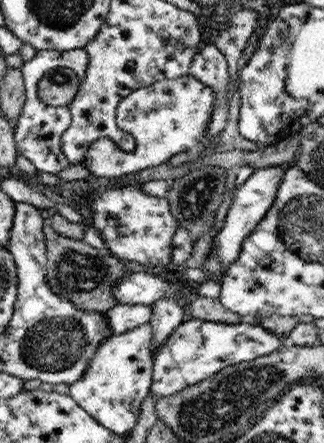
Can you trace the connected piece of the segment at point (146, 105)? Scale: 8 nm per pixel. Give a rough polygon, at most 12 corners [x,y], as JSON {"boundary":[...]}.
{"boundary":[[189,74],[130,93],[116,113],[135,139],[90,144],[93,179],[162,165],[200,144],[216,101]]}

